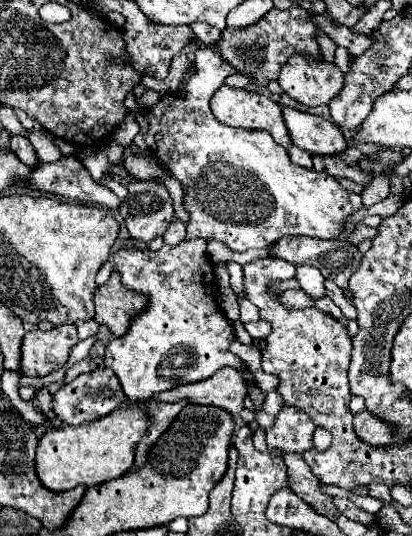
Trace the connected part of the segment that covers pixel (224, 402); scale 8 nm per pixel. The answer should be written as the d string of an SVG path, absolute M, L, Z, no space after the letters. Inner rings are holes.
M221 367L211 379L181 385L161 395L155 395L155 399L159 401L189 399L191 403L197 403L197 405L213 405L229 411L231 415L241 413L245 397L247 397L247 385L241 373L233 367Z

